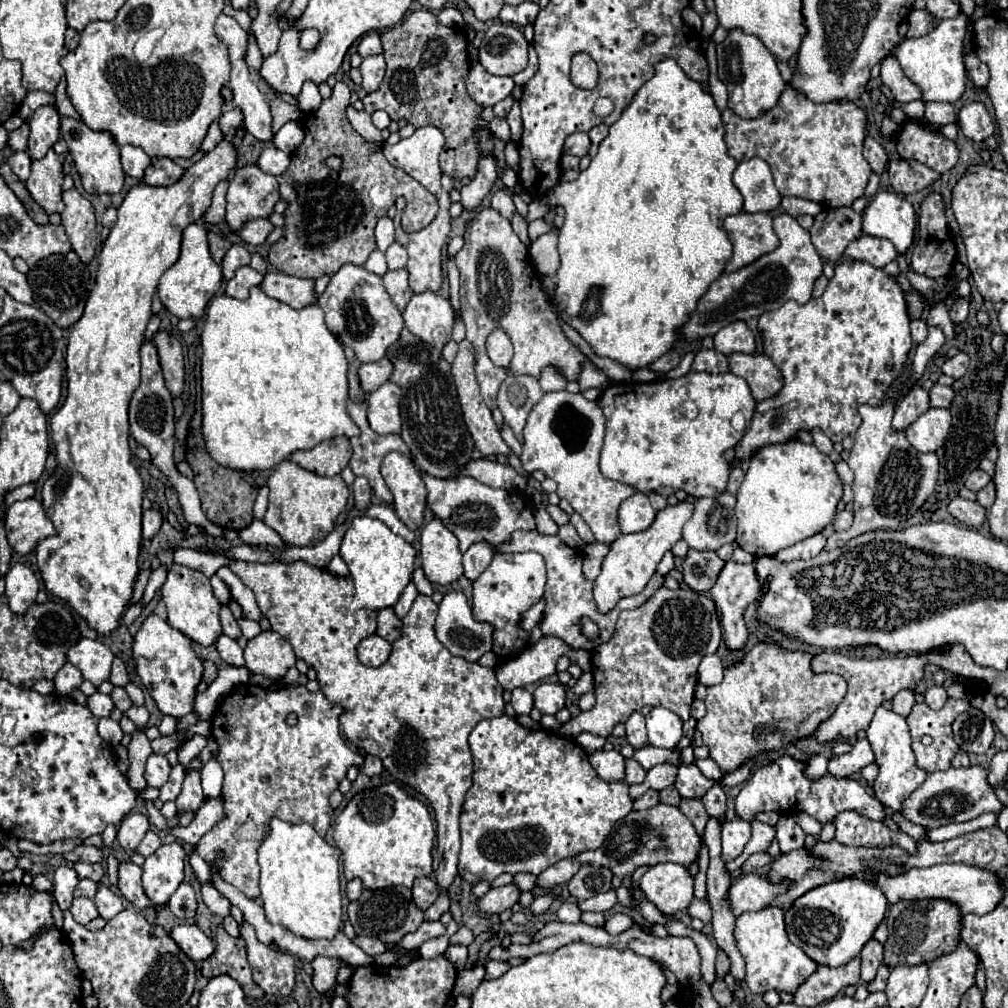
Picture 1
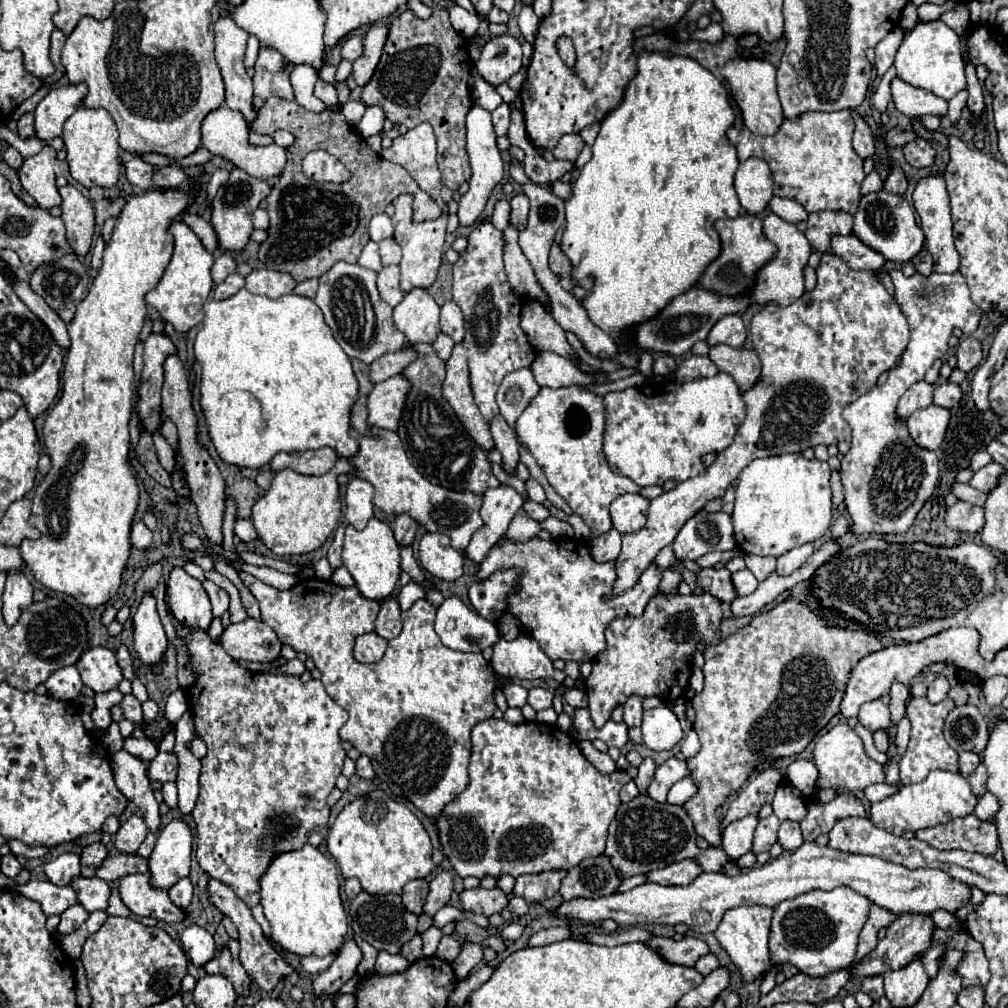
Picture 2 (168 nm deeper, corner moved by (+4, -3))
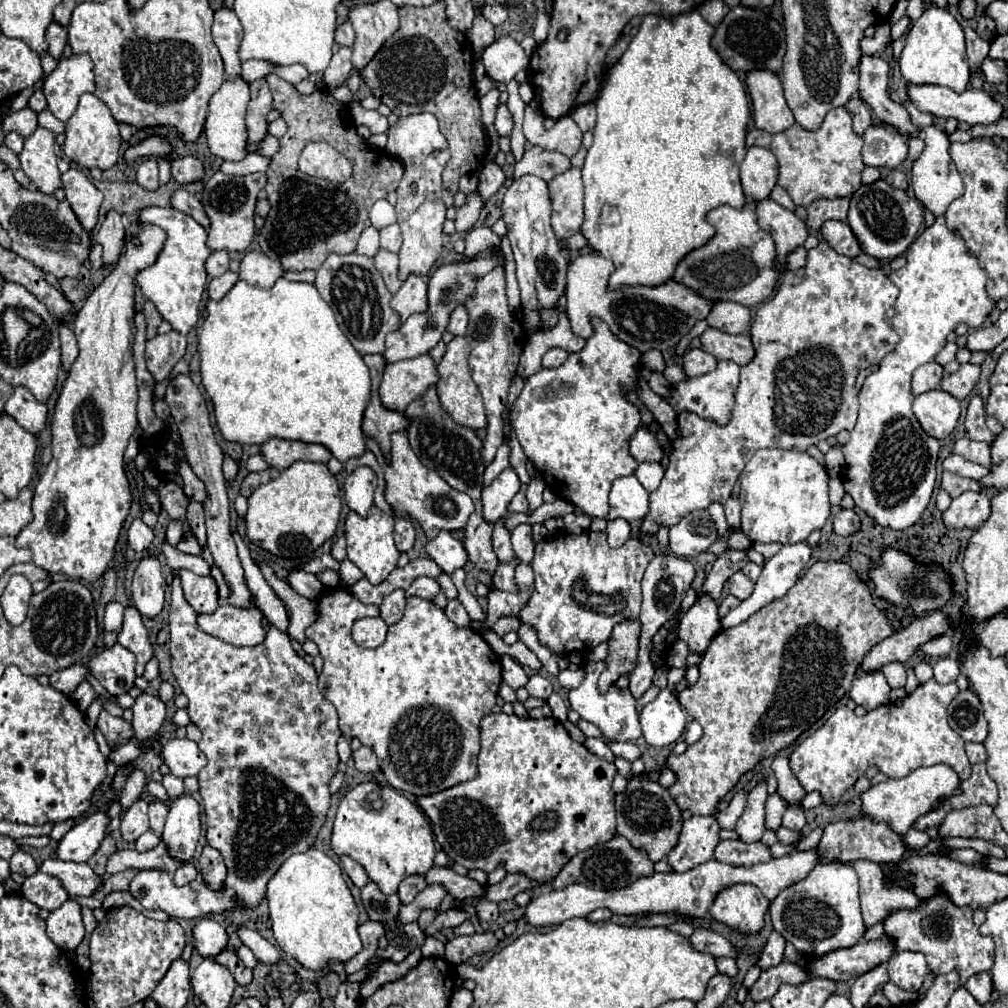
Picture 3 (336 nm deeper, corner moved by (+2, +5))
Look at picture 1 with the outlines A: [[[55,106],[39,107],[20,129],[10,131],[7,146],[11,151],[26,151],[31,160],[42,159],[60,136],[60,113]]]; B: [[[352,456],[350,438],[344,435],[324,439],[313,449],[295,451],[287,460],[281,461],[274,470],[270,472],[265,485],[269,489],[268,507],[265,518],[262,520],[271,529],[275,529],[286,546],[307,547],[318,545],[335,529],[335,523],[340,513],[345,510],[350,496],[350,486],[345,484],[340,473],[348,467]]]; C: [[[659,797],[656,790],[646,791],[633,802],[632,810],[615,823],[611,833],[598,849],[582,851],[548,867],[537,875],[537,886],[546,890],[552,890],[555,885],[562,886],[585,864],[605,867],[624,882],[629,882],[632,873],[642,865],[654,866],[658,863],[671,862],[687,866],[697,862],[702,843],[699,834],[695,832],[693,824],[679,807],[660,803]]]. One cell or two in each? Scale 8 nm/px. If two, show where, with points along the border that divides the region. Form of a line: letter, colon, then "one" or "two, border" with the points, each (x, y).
A: two, border (28, 120), (29, 131), (26, 150)
B: two, border (288, 459), (306, 470), (321, 475), (332, 476), (339, 474)
C: two, border (659, 803), (642, 810), (632, 810)

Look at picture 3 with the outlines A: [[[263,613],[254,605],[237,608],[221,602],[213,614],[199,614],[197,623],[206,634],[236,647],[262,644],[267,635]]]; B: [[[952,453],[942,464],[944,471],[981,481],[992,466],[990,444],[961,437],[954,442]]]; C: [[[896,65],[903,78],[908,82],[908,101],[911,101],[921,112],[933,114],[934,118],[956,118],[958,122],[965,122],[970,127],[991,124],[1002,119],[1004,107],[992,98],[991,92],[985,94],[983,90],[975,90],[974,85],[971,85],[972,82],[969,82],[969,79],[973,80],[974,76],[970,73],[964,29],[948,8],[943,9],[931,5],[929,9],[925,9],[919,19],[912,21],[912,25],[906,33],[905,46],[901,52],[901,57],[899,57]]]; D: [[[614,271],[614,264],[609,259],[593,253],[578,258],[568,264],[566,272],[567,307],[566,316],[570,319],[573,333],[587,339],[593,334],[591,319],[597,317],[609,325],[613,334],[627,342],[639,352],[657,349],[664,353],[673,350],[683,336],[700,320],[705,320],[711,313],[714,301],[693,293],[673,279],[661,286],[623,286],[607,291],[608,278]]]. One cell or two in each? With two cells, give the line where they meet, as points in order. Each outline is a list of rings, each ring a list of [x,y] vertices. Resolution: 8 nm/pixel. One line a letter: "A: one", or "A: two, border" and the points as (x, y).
A: one
B: two, border (952, 453), (957, 453), (966, 459), (984, 465), (988, 469)
C: two, border (908, 83), (934, 83), (944, 85), (958, 92), (971, 85)
D: one

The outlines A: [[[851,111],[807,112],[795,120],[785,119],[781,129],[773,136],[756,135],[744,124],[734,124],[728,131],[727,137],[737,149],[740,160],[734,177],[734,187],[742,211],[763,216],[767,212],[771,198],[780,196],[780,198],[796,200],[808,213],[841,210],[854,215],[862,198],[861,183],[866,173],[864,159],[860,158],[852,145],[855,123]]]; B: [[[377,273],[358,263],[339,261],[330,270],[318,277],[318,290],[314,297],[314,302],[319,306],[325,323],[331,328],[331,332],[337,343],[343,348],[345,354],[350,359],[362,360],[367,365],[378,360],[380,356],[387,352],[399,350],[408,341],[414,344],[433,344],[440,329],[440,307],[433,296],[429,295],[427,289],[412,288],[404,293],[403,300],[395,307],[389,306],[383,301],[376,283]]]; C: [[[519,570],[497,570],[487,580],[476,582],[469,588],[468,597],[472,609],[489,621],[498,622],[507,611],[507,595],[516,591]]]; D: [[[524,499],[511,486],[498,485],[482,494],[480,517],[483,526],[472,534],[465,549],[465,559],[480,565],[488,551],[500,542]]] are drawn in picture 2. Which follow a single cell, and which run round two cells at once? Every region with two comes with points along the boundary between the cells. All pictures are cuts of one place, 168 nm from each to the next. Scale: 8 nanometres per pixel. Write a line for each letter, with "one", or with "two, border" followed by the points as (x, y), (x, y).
A: two, border (740, 162), (752, 156), (761, 157), (769, 166), (773, 180), (772, 193), (774, 195)
B: two, border (393, 307), (391, 311), (392, 322), (406, 340)
C: one
D: one

